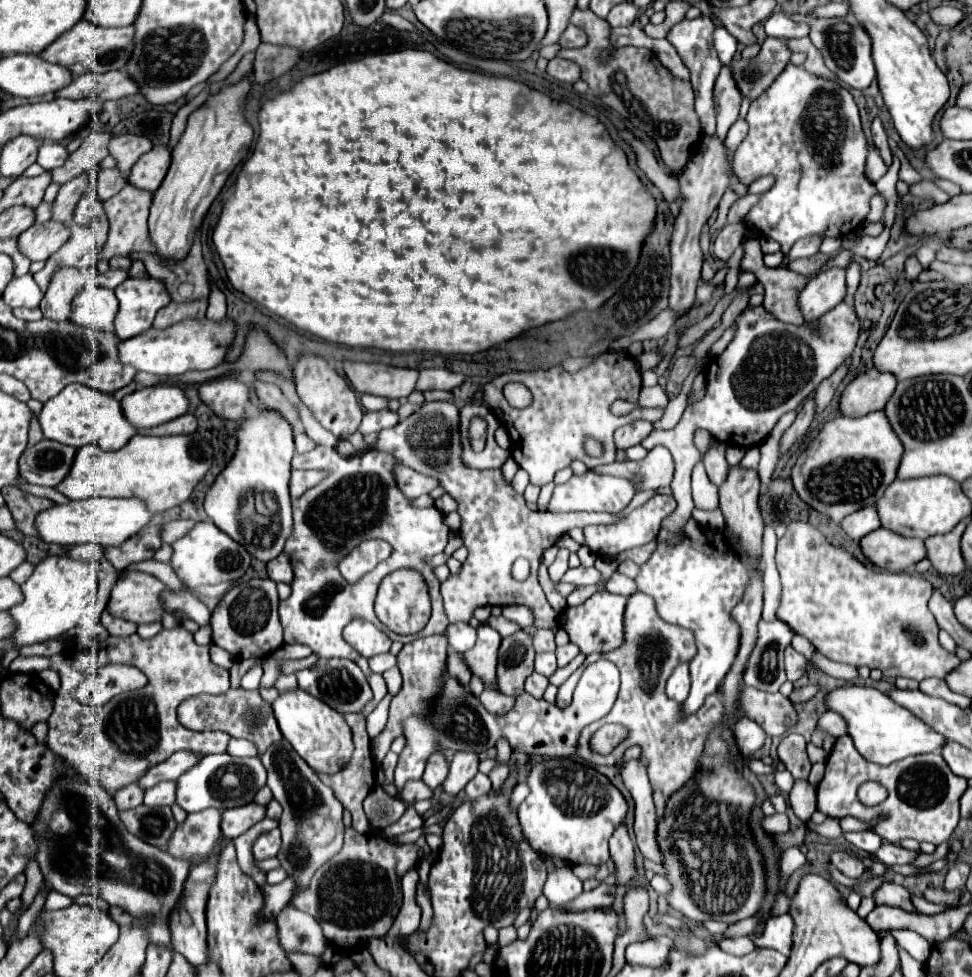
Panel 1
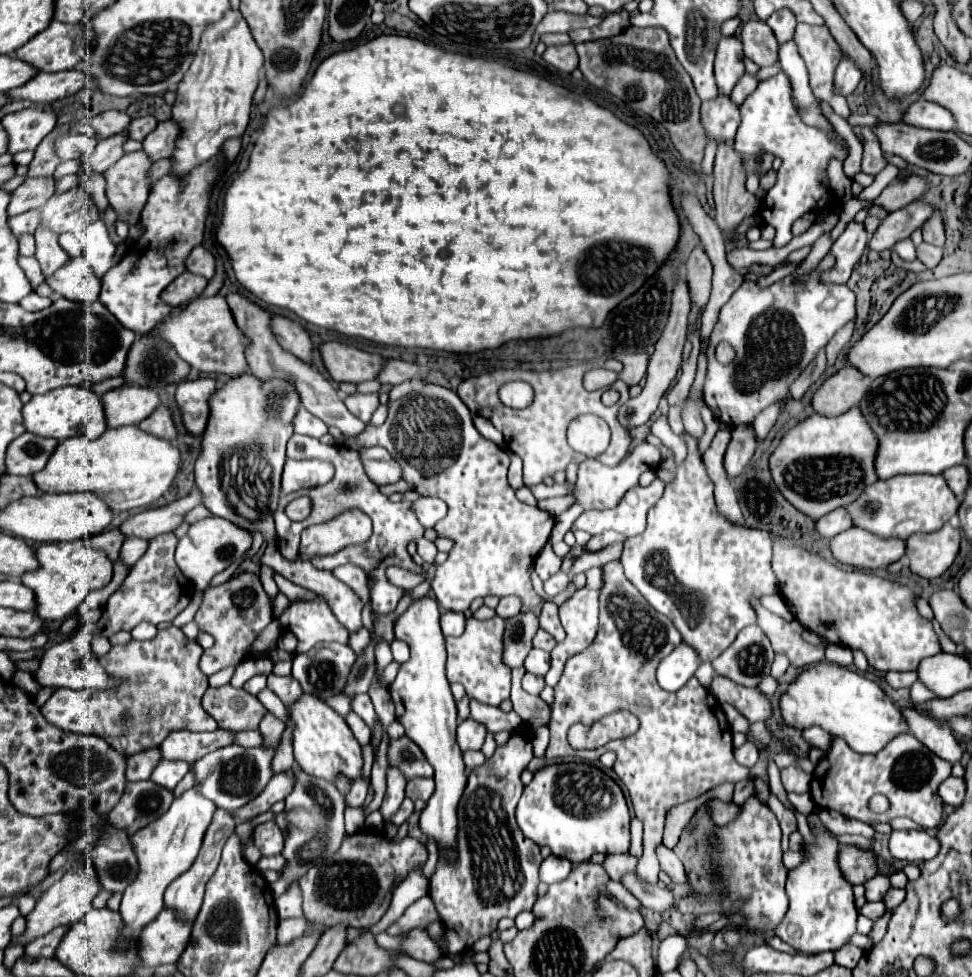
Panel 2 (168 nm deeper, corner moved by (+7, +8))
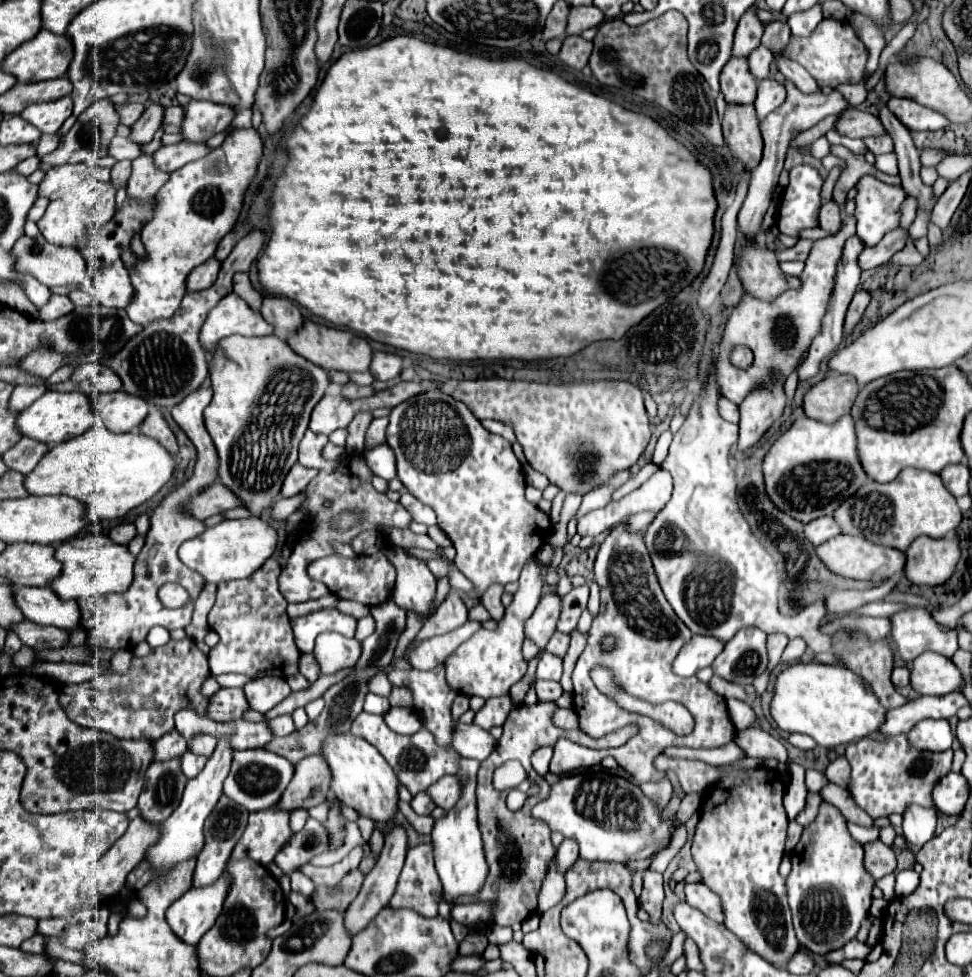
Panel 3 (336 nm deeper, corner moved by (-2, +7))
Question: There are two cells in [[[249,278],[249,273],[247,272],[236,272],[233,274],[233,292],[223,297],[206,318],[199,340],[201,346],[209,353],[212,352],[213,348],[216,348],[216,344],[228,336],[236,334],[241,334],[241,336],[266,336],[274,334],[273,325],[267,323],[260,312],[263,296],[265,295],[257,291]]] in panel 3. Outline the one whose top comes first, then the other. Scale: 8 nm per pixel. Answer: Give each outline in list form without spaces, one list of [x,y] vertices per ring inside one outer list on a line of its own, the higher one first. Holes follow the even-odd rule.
[[[236,272],[233,274],[233,292],[238,297],[241,297],[241,300],[245,300],[254,312],[260,312],[263,296],[265,295],[257,291],[249,278],[249,273],[247,272]]]
[[[231,292],[210,311],[199,340],[201,346],[210,353],[223,338],[236,334],[266,336],[274,334],[274,327],[263,319],[261,312],[254,312],[245,300]]]

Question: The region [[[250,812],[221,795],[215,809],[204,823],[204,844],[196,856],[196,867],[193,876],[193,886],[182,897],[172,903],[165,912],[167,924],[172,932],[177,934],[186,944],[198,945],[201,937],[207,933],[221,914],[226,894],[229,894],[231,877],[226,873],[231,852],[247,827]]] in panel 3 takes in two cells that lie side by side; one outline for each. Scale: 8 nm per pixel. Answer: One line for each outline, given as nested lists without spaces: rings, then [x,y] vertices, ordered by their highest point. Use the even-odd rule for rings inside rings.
[[[224,794],[221,795],[215,809],[204,823],[204,844],[203,849],[196,856],[193,876],[194,888],[204,888],[204,886],[211,885],[226,873],[226,866],[231,861],[231,852],[247,827],[249,815],[250,812],[242,808],[242,805],[238,805],[237,802],[230,800]]]
[[[227,873],[222,874],[215,883],[204,886],[204,888],[194,888],[194,886],[172,903],[165,912],[167,924],[172,932],[177,934],[186,944],[198,945],[201,937],[207,933],[217,918],[221,914],[226,894],[229,894],[231,877]]]

